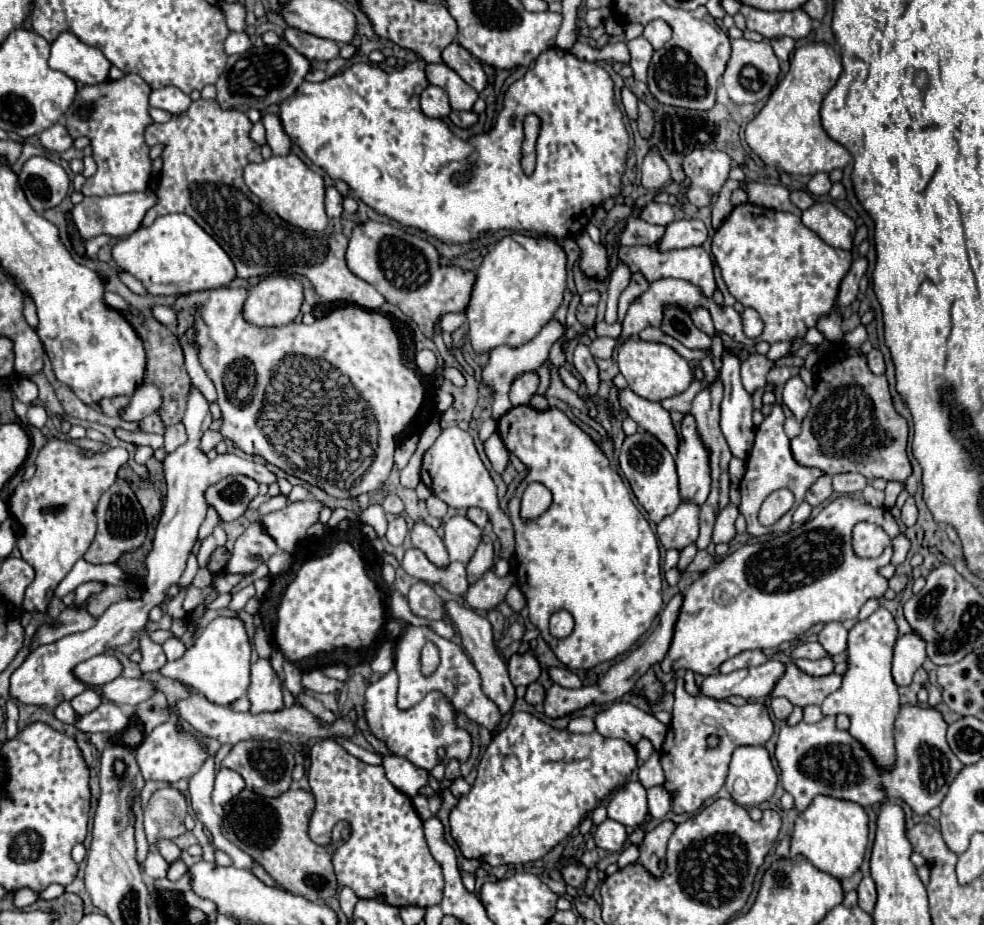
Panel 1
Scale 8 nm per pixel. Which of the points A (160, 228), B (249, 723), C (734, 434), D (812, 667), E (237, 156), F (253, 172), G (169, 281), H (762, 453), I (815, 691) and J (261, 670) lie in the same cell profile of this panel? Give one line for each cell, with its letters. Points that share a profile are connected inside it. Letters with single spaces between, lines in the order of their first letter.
A G
B
C
D
E
F
H
I
J

